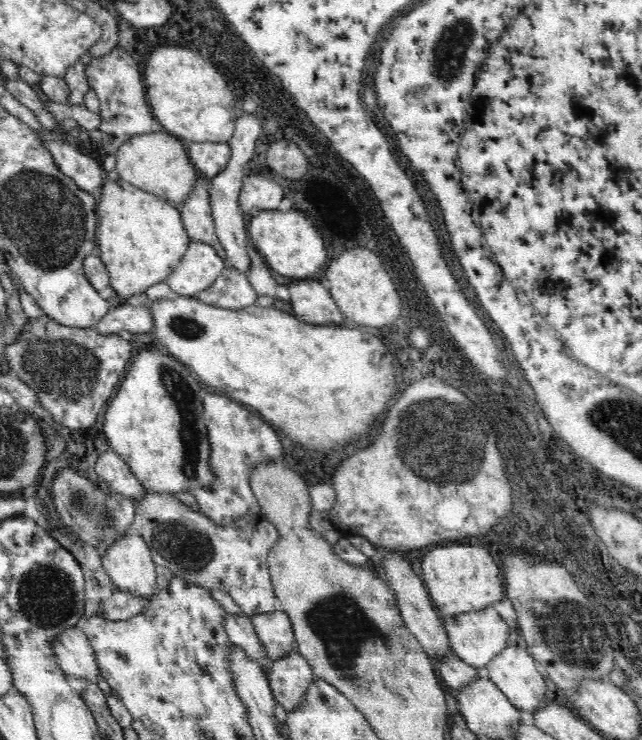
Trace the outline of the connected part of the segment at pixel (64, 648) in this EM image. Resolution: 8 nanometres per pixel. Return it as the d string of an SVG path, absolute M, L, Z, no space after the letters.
M78 626L70 628L56 640L56 655L60 667L68 674L87 680L87 684L100 682L100 665L89 638Z

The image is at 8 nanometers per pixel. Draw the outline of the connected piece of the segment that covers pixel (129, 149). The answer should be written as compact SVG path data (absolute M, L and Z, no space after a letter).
M164 128L131 134L118 145L114 156L116 157L115 169L120 178L168 199L178 207L181 206L184 197L187 197L191 182L198 174L187 147L182 144L180 138Z

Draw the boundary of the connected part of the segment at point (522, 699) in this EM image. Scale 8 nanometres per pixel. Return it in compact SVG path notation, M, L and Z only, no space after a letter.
M513 643L501 650L485 667L485 674L489 679L506 694L512 704L516 705L521 711L528 710L534 712L544 704L546 696L546 682L540 674L536 660L526 647L518 646Z

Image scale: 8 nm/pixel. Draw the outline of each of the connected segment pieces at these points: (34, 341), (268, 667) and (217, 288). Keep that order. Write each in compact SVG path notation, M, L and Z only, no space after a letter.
M42 313L38 316L27 317L23 327L3 348L2 369L12 373L32 390L38 406L46 410L56 424L71 431L84 430L95 423L100 409L110 400L112 392L115 392L114 388L123 376L124 366L130 360L130 350L130 342L124 340L119 332L104 333L93 325L74 327L60 324L50 315Z
M230 614L227 617L227 629L228 635L232 637L232 641L239 646L247 659L254 662L264 678L269 679L272 676L272 664L275 660L270 657L268 649L260 641L251 619Z
M226 265L212 285L195 292L192 297L219 307L240 308L254 303L258 293L246 273Z

